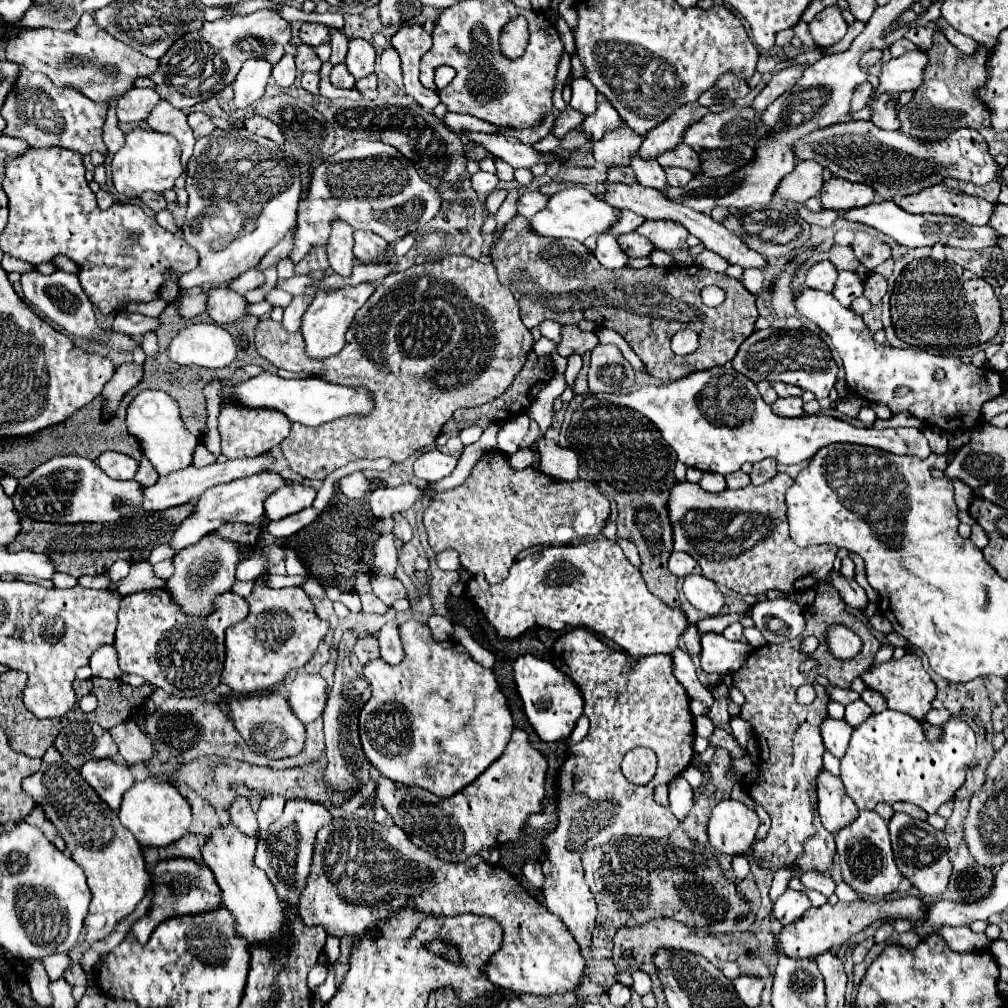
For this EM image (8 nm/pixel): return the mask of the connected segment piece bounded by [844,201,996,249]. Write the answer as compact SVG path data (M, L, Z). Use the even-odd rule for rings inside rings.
M882 201L882 203L870 203L866 207L856 207L852 211L844 211L846 221L868 225L888 237L892 237L898 245L904 247L924 247L942 243L948 247L962 247L962 249L984 249L994 247L996 231L992 227L972 227L956 217L944 217L944 215L912 215L904 209L900 209L894 201Z

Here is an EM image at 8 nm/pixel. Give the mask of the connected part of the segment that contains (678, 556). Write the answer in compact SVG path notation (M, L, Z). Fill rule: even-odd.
M674 551L674 553L670 555L670 559L668 559L668 569L670 569L672 575L676 575L678 579L688 577L688 575L694 571L694 567L696 567L696 561L694 561L690 555L686 555L686 553Z

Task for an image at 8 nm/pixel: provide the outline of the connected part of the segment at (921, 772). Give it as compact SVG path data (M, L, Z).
M882 711L870 715L860 727L854 729L848 751L840 759L842 783L858 809L874 809L880 801L910 801L936 813L958 787L964 783L968 765L975 757L976 736L974 731L952 717L944 725L944 739L930 743L924 739L920 723L900 711Z

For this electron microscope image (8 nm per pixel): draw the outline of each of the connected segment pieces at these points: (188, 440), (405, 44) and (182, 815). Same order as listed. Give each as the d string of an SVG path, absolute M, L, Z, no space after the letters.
M142 391L127 409L126 424L128 433L132 433L144 451L144 457L152 461L160 475L168 475L172 471L184 469L192 463L194 449L198 445L198 437L192 435L184 421L180 419L180 411L176 401L164 391Z
M404 25L392 37L392 47L402 59L406 93L414 97L414 101L420 103L424 109L432 111L440 103L440 97L436 91L426 89L418 79L420 59L432 47L432 37L422 29L422 25Z
M154 777L136 781L122 799L120 823L132 831L142 847L168 847L176 843L190 827L190 805L170 783L160 783Z

